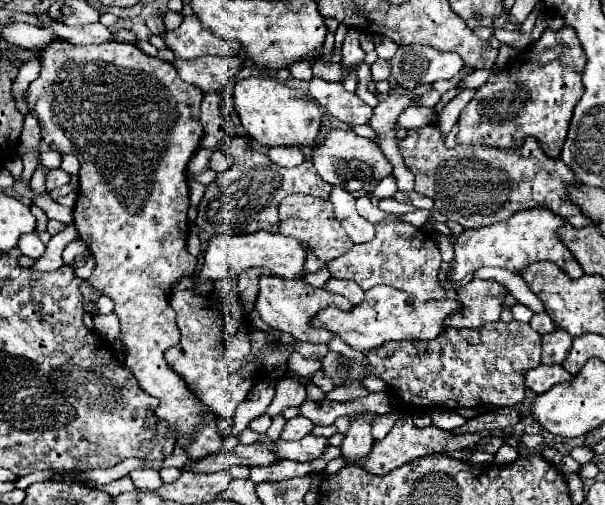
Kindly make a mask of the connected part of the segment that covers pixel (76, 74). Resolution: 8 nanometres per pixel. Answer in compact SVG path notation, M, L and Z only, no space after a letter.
M54 39L50 41L42 51L40 51L40 75L30 83L28 87L28 95L26 99L30 101L30 111L32 115L36 115L38 123L40 123L40 129L42 129L42 139L46 145L50 145L50 149L58 151L58 153L72 153L78 161L80 161L80 173L78 173L78 179L80 179L80 185L78 185L78 201L74 205L74 227L78 229L78 235L80 239L88 245L90 253L94 255L96 259L96 269L92 273L92 277L88 279L88 283L102 291L104 295L108 295L112 301L114 301L114 313L118 315L120 319L120 325L122 325L122 341L124 341L124 347L126 347L126 361L124 365L128 369L132 369L134 377L138 379L140 387L150 393L152 397L158 397L160 399L160 405L156 409L156 417L160 417L162 421L168 421L172 425L172 429L176 431L178 437L184 437L184 435L192 435L192 443L188 445L188 455L190 455L190 461L198 461L210 453L218 453L220 447L222 447L222 437L218 435L218 427L216 427L216 417L210 417L210 415L202 415L204 413L204 405L198 401L196 395L192 395L192 391L188 391L188 385L180 379L180 375L176 375L172 371L172 367L168 367L168 361L164 359L164 351L174 347L176 341L180 341L180 331L176 327L176 315L174 315L174 309L170 307L168 299L170 299L170 293L172 293L172 287L174 283L180 279L180 277L188 277L194 273L194 267L196 267L196 257L190 255L186 251L186 237L188 237L188 217L186 217L186 211L190 207L190 201L188 201L188 181L186 181L186 167L188 167L188 161L190 157L196 153L198 145L200 145L200 139L202 139L202 125L198 121L198 115L200 115L200 103L202 103L202 89L196 87L196 85L190 85L186 81L180 79L178 71L174 69L172 63L166 63L158 57L148 57L144 55L136 45L130 45L130 43L118 43L118 41L106 41L106 43L100 43L100 45L72 45L68 41L62 41L62 39Z

